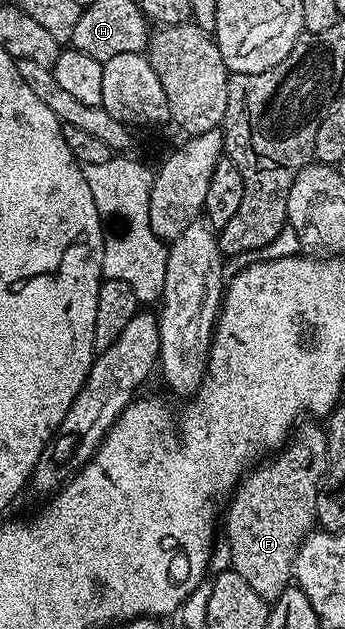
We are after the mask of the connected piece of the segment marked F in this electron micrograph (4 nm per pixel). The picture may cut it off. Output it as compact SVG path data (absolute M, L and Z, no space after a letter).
M301 421L294 426L291 438L272 457L254 466L232 492L229 512L225 515L223 538L230 545L231 569L259 593L266 601L278 599L293 579L293 562L301 542L314 530L317 523L317 488L325 478L329 464L327 431L317 421Z

